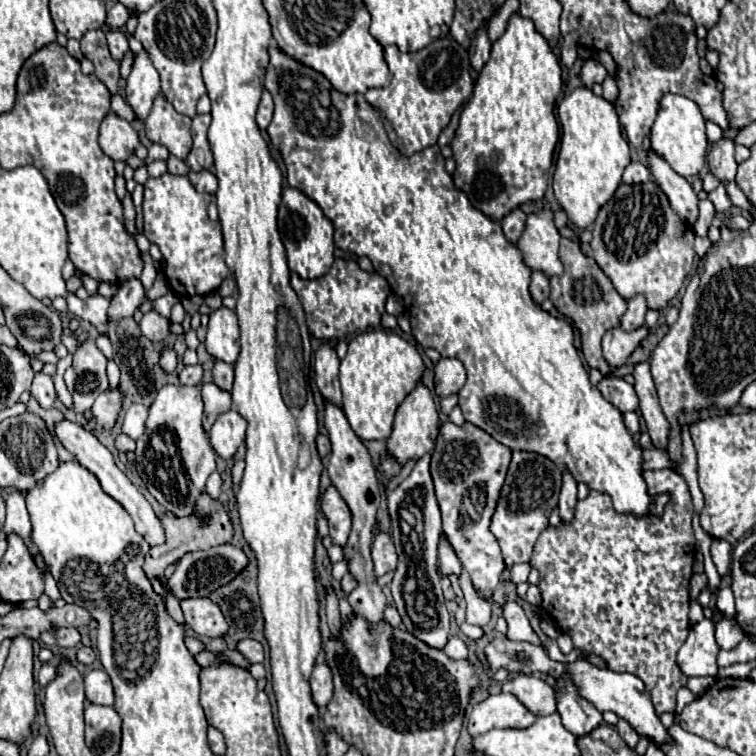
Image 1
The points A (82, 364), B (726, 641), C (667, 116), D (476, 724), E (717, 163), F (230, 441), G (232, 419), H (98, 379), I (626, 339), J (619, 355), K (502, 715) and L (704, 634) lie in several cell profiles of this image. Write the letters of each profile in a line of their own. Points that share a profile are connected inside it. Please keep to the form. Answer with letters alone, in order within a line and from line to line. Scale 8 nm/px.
A H
B
C
D K
E
F G
I J
L

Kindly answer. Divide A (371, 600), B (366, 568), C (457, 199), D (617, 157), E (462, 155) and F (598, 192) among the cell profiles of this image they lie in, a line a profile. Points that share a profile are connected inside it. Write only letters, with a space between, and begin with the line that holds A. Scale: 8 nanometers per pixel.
A B
C
D F
E

